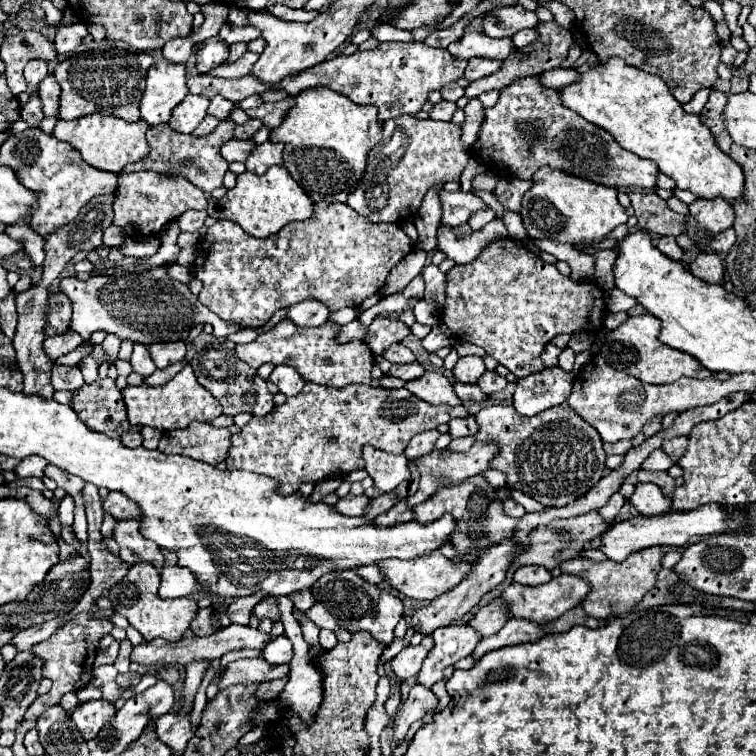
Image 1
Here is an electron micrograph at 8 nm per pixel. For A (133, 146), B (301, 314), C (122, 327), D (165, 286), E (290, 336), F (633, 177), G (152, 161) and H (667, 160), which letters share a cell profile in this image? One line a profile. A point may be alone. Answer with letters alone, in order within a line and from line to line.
A
B
C D
E
F
G
H

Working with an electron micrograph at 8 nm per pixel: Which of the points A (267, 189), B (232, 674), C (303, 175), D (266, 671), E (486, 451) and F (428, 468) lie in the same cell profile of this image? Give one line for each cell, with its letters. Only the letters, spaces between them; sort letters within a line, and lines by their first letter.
A
B D
C
E F

